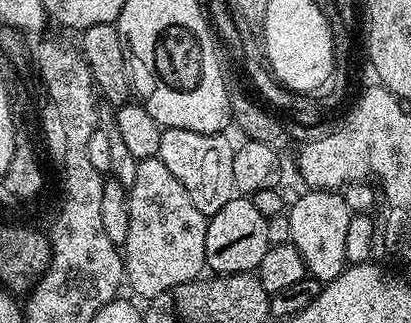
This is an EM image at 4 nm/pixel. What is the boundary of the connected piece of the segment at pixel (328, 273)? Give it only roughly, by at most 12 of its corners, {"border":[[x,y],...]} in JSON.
{"border":[[333,189],[292,200],[289,242],[327,284],[348,264],[347,201]]}

